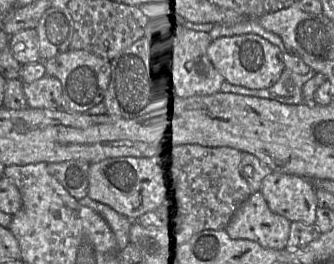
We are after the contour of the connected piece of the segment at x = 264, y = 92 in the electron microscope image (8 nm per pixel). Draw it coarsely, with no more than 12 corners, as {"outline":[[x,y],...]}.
{"outline":[[285,68],[268,89],[248,89],[224,81],[220,92],[303,104],[302,88],[315,74]]}

